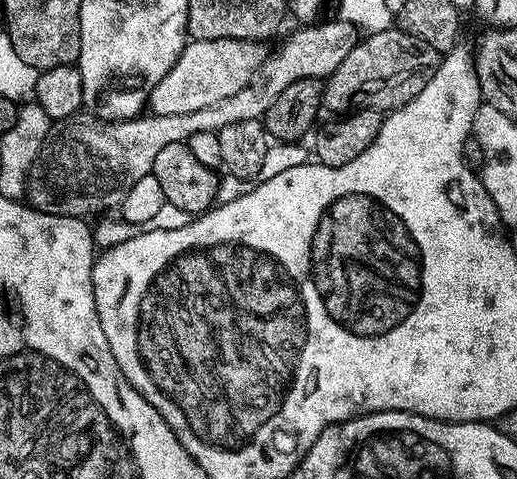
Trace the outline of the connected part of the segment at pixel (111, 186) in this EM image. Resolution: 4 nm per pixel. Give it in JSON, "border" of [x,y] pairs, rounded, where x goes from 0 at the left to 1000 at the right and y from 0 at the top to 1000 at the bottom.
{"border":[[[650,46],[576,54],[576,65],[545,94],[544,109],[511,134],[513,167],[507,173],[484,173],[455,194],[455,203],[424,211],[420,223],[385,228],[360,240],[280,236],[236,257],[190,255],[180,244],[103,253],[89,282],[101,299],[93,301],[85,319],[72,324],[70,342],[54,363],[54,430],[101,449],[151,453],[188,449],[209,432],[232,434],[253,386],[261,386],[269,370],[294,365],[300,328],[308,328],[321,303],[358,299],[371,280],[387,273],[424,276],[455,255],[505,248],[555,177],[571,177],[571,169],[580,165],[632,167],[694,88],[692,58],[681,48]]]}

